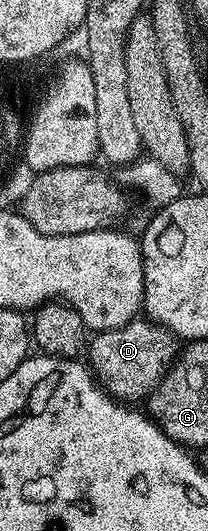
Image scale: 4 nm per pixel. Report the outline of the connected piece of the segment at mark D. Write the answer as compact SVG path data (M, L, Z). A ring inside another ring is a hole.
M134 320L123 328L102 330L92 335L87 346L88 365L104 389L118 400L133 400L153 393L170 366L179 357L179 339L167 328L148 320Z

